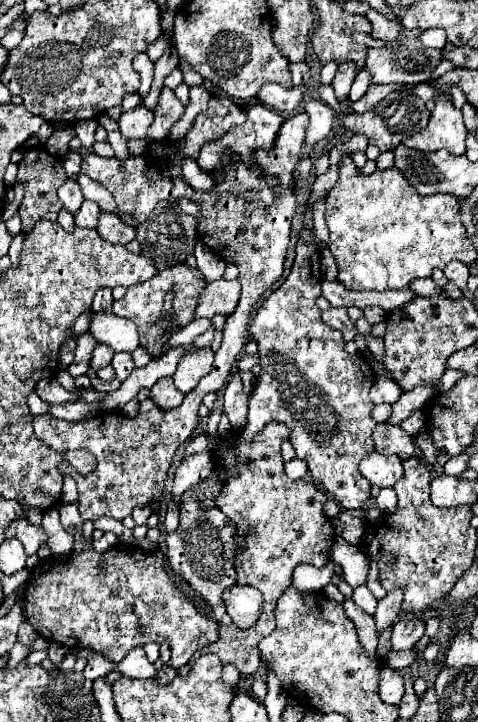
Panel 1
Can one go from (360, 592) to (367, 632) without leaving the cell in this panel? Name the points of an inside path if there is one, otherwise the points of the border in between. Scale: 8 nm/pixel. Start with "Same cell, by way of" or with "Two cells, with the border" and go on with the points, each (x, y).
Two cells, with the border (350, 598), (357, 605), (359, 605), (359, 607), (361, 607), (361, 609), (363, 609), (365, 613), (369, 613), (369, 615), (374, 616)

